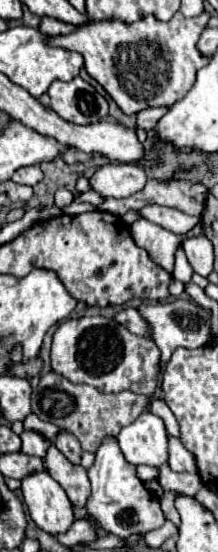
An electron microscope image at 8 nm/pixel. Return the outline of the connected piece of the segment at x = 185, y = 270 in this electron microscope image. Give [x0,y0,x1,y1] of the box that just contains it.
[172,246,192,282]

